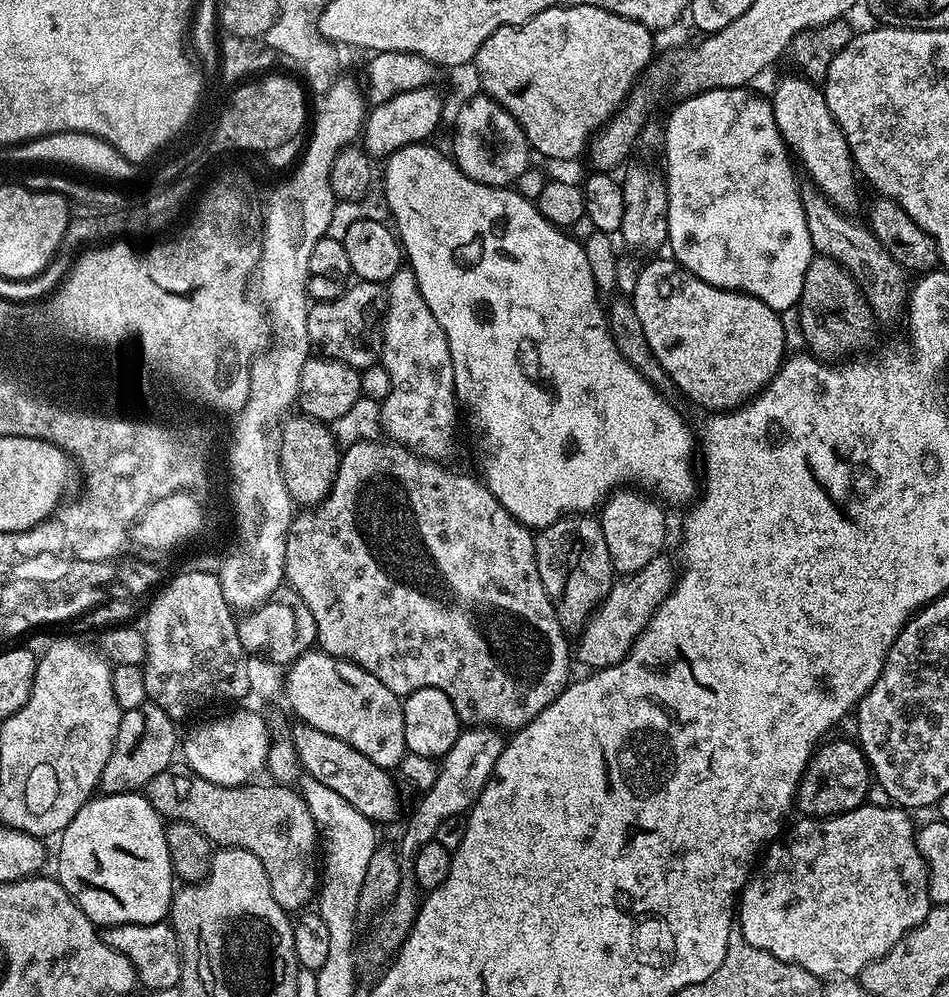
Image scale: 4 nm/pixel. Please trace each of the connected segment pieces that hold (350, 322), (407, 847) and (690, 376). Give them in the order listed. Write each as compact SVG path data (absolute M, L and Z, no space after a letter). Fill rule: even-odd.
M361 280L353 283L353 288L341 291L338 298L332 301L313 303L308 309L308 338L313 345L321 348L319 350L325 357L341 360L352 368L365 370L372 364L377 363L378 348L372 345L372 335L377 335L378 325L383 321L384 313L388 310L388 294L385 285L375 284Z
M470 726L461 731L454 746L441 759L434 785L418 798L420 800L404 828L398 856L405 865L411 866L418 850L434 839L436 830L443 822L471 811L501 757L506 743L502 736L503 733L492 726Z
M660 258L649 259L652 261L637 271L630 303L638 314L638 322L642 322L648 348L658 358L662 370L666 370L681 393L684 391L704 408L712 408L708 410L713 413L731 410L751 400L776 377L786 359L780 313L744 292L710 286L710 282L702 282L684 268L674 266L671 259L656 259Z

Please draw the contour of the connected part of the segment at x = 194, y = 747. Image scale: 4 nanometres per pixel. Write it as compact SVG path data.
M236 711L198 725L183 737L181 753L185 764L207 781L236 787L253 783L266 770L270 738L265 718L254 712Z

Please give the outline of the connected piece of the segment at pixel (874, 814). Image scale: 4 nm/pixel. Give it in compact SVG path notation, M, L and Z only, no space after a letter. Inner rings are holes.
M865 802L860 807L843 812L837 816L823 818L800 818L796 825L789 827L782 838L768 845L759 861L758 867L748 878L743 892L738 897L738 927L746 942L758 950L768 951L782 962L797 964L802 970L817 978L856 978L867 964L882 958L912 928L917 928L926 918L930 907L928 899L928 867L916 845L917 829L912 828L912 820L907 811L899 806L887 806Z

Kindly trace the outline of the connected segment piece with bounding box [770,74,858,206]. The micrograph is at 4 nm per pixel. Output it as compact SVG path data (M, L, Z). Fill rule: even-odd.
M803 75L788 76L770 96L772 113L780 136L789 149L800 152L805 168L812 174L811 181L823 189L829 200L844 206L856 196L858 172L852 163L852 152L846 138L830 114L823 91Z

